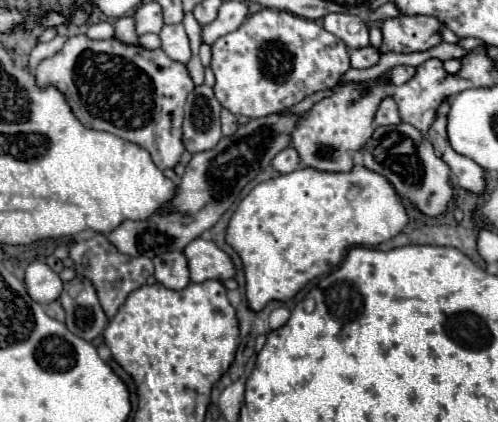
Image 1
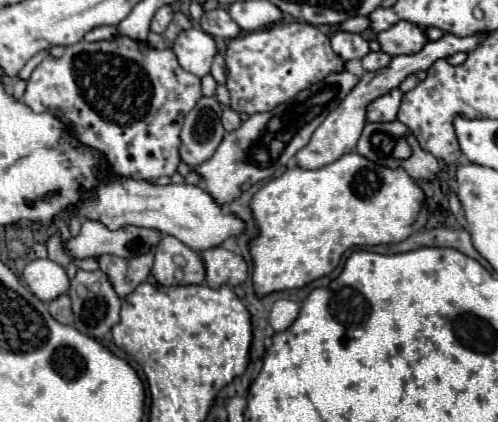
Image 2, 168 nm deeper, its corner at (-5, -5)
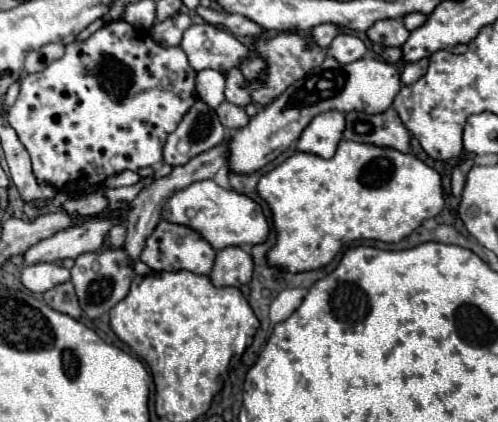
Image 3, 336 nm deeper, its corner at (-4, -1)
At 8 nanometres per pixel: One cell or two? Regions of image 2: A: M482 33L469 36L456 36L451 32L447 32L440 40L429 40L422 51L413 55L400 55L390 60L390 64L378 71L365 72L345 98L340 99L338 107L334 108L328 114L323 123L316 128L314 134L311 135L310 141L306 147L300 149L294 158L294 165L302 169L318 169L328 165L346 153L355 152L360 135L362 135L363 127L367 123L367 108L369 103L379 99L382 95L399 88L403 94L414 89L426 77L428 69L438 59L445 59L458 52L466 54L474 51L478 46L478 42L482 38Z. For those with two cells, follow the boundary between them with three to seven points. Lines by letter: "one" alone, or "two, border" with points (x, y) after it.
A: two, border (426, 72), (417, 71), (410, 74), (399, 87)

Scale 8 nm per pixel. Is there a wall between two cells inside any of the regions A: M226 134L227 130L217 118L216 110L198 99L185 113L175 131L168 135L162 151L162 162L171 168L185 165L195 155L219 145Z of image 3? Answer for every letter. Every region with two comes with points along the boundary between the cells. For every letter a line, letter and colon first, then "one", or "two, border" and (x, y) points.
A: one

